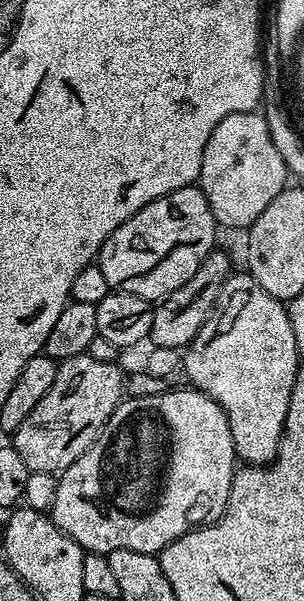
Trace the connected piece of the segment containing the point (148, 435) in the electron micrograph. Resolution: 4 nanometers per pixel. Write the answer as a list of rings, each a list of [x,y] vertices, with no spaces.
[[[187,388],[188,390],[165,389],[163,394],[142,396],[141,398],[128,398],[121,401],[120,407],[110,416],[110,420],[102,428],[102,432],[94,440],[94,444],[70,468],[66,468],[55,479],[56,491],[52,494],[52,510],[50,517],[52,523],[66,536],[74,539],[85,552],[90,554],[102,554],[107,556],[118,548],[130,548],[130,552],[146,552],[159,555],[178,536],[182,536],[188,530],[195,530],[210,522],[217,522],[224,514],[224,509],[230,496],[230,484],[232,477],[238,469],[238,459],[234,440],[230,436],[230,424],[226,412],[210,396],[203,394],[201,390]]]

